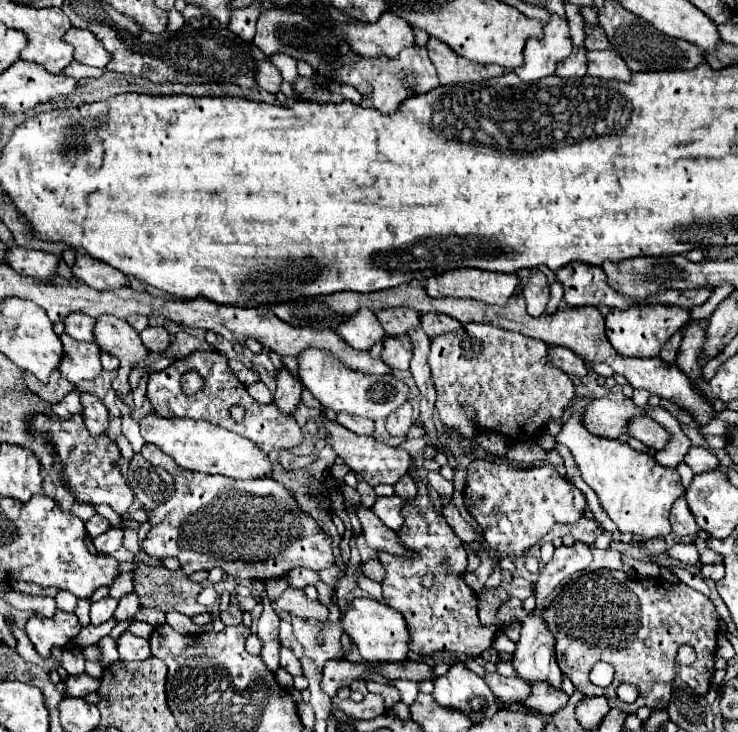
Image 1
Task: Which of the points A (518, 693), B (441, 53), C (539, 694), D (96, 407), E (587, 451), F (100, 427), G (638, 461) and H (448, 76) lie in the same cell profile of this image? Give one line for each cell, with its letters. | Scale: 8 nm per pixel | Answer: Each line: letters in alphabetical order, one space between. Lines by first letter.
A
B H
C
D F
E G

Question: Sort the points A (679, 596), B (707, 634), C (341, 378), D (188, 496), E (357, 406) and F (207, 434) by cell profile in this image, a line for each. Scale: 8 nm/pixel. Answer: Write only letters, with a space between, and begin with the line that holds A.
A B
C E
D
F

